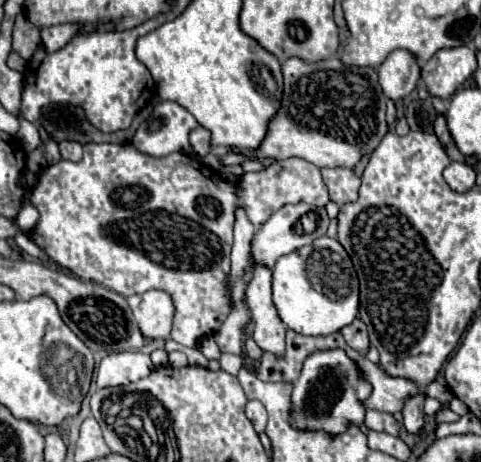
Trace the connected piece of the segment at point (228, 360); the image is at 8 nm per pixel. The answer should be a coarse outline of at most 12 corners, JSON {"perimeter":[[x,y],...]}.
{"perimeter":[[222,354],[220,366],[228,374],[238,374],[242,358]]}

